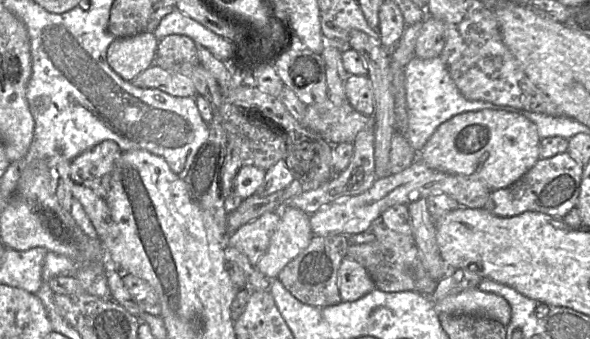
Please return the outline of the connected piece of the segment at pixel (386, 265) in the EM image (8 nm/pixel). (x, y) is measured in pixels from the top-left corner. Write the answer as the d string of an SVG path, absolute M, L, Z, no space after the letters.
M381 220L369 229L375 240L369 243L350 244L346 257L362 265L372 278L375 288L383 292L417 292L431 296L438 281L432 279L424 269L413 235L407 236L388 229Z

